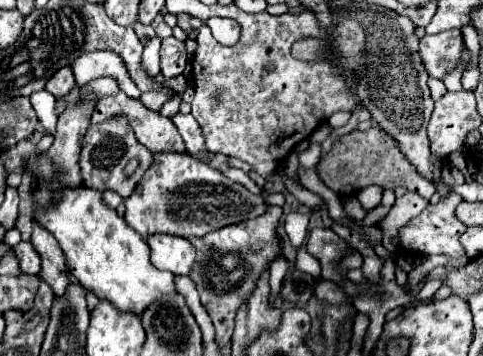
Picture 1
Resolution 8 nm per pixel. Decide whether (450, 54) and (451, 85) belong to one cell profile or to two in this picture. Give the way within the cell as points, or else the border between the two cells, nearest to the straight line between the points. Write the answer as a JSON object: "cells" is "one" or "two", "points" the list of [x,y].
{"cells":"two","points":[[442,80],[445,77],[445,74],[448,71],[451,71],[460,62],[463,46],[465,46]]}

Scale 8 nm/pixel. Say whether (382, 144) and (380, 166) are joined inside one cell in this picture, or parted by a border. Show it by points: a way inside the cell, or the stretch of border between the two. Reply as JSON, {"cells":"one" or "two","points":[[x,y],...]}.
{"cells":"one","points":[[382,155]]}

